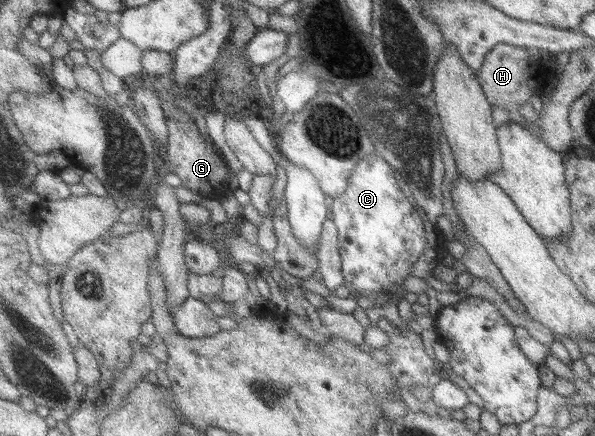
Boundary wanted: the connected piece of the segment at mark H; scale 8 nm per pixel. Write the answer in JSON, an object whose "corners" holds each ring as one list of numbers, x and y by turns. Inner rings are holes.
{"corners":[[500,43,487,54,477,77,481,81,486,97,492,105,507,109,511,121,528,127,530,120,526,120,520,114,520,108,524,104,530,103,532,94,536,93,539,97,544,97,552,86,550,78,554,76,555,69,548,66,546,60,545,54,533,57,528,54,526,49]]}

